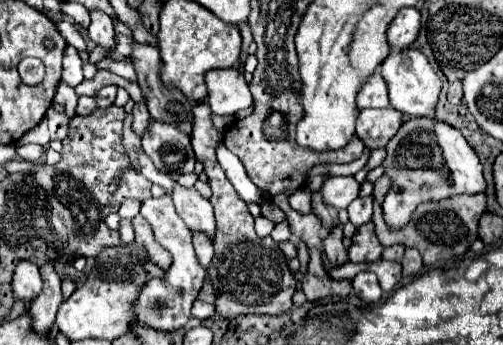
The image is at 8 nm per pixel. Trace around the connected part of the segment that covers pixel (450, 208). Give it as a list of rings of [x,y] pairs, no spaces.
[[[379,177],[375,181],[375,187],[373,187],[375,235],[379,237],[379,243],[383,247],[389,247],[389,245],[395,245],[395,243],[405,245],[405,247],[415,247],[415,249],[419,249],[425,265],[431,265],[439,259],[449,259],[449,257],[455,257],[455,255],[463,255],[471,247],[471,243],[477,239],[479,217],[487,211],[483,193],[455,195],[455,197],[449,197],[449,199],[443,199],[443,201],[437,201],[437,203],[419,205],[417,211],[413,213],[413,219],[409,221],[409,225],[405,225],[399,231],[391,231],[391,229],[387,229],[387,225],[383,221],[383,213],[381,213],[381,203],[383,203],[385,193],[389,191],[389,185],[391,185],[389,177]]]

